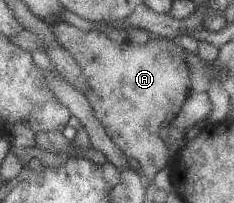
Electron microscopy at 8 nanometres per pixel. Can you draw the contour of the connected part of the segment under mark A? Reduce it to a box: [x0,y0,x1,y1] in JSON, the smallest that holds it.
[53,22,192,181]

